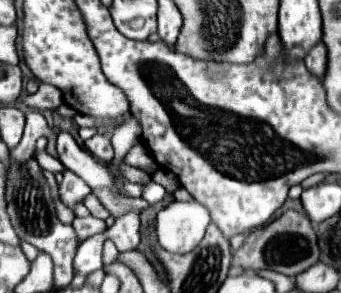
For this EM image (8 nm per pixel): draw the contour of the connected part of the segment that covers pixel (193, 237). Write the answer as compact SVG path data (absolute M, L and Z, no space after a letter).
M174 200L156 216L156 238L164 250L188 254L204 238L208 224L210 212L200 202Z

